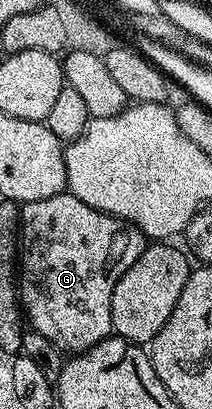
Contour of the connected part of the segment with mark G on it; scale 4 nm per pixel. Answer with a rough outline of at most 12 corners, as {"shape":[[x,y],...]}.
{"shape":[[70,192],[20,206],[23,317],[75,356],[113,333],[138,227]]}

